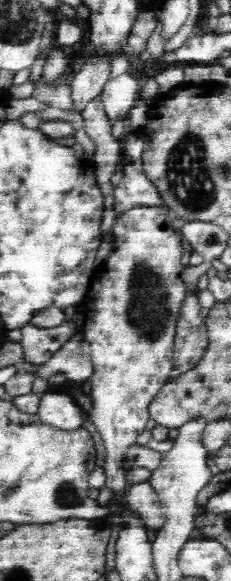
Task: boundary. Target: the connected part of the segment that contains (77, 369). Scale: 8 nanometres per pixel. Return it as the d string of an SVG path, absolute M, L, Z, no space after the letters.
M81 333L73 335L59 351L49 358L49 361L41 364L35 378L48 380L57 373L63 373L68 381L81 385L91 380L94 375L92 358Z

